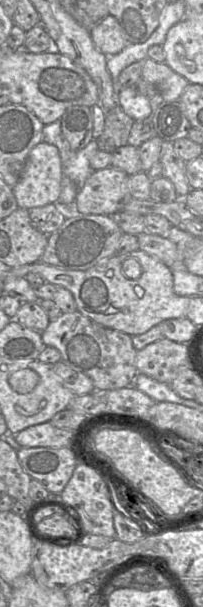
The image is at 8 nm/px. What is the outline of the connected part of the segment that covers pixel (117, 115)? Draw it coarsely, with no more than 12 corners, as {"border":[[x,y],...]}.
{"border":[[119,105],[105,112],[98,149],[128,145],[134,120]]}

